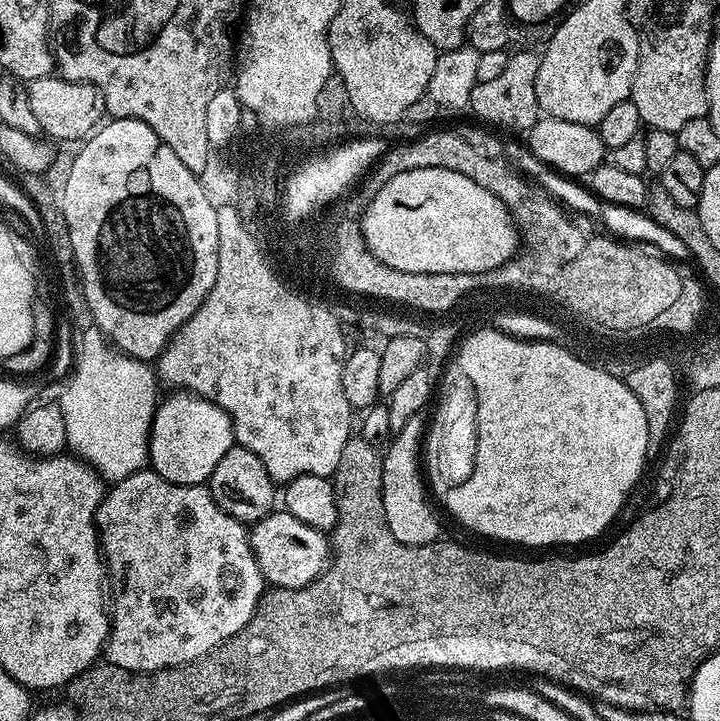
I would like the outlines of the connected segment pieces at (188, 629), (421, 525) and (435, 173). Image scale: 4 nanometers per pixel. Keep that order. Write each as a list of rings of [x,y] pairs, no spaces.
[[[141,470],[130,474],[124,480],[117,480],[105,491],[104,500],[98,506],[94,517],[96,530],[100,538],[100,551],[104,557],[107,571],[116,576],[124,576],[124,593],[116,600],[116,605],[110,608],[110,627],[108,640],[104,643],[102,653],[107,663],[131,672],[157,672],[163,668],[177,668],[183,664],[194,662],[199,656],[212,652],[220,644],[224,644],[232,636],[236,636],[250,622],[256,613],[256,607],[266,591],[266,581],[258,562],[254,558],[254,550],[248,541],[249,529],[240,520],[235,520],[226,514],[214,502],[210,490],[204,484],[171,484],[157,472]]]
[[[419,415],[410,418],[402,430],[391,437],[382,462],[382,506],[386,510],[386,526],[398,542],[406,546],[426,546],[441,539],[440,520],[436,517],[437,505],[430,495],[422,467],[422,441],[426,428]]]
[[[441,168],[398,173],[375,195],[361,220],[361,230],[374,258],[404,272],[476,276],[502,267],[522,248],[521,231],[516,220],[493,192],[486,190],[486,186],[478,186],[474,178],[466,178],[466,174]]]

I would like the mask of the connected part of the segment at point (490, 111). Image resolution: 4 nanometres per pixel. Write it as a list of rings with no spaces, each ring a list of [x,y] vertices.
[[[512,52],[506,62],[506,70],[491,82],[477,82],[470,94],[468,108],[480,120],[496,128],[509,128],[512,132],[527,133],[542,113],[538,102],[538,70],[540,56],[532,52]]]

